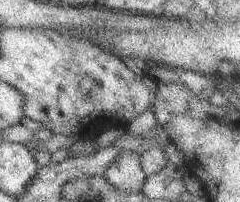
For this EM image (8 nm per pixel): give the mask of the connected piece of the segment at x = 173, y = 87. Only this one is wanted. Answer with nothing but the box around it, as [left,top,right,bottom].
[153,82,194,126]

